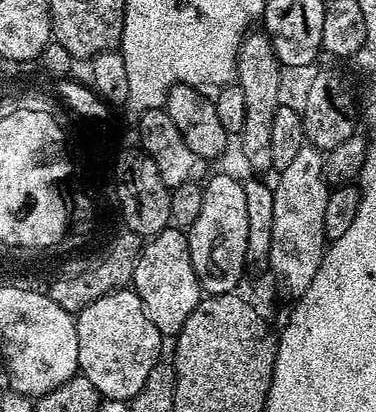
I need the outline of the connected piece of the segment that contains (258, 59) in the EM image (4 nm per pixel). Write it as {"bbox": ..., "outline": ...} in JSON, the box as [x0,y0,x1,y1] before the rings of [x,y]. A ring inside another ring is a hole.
{"bbox":[236,32,285,172],"outline":[[[263,32],[254,33],[245,34],[236,60],[238,85],[246,96],[246,124],[238,136],[238,142],[241,152],[244,153],[244,162],[252,172],[260,172],[256,170],[268,172],[272,170],[270,124],[274,124],[274,112],[282,105],[280,89],[284,86],[285,71],[270,44],[268,35]]]}

